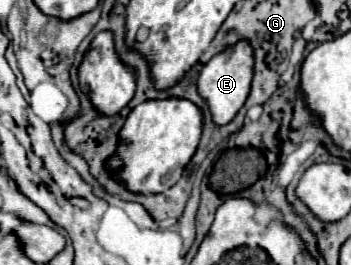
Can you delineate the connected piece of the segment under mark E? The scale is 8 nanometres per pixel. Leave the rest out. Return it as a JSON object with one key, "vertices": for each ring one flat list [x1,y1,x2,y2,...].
{"vertices":[[238,42,236,46,230,46,228,50,216,54,200,72,198,76,198,94,206,100,212,122,216,126,226,126,234,120,238,110,244,106,248,94,250,94,250,82,252,82,252,48,248,42]]}

